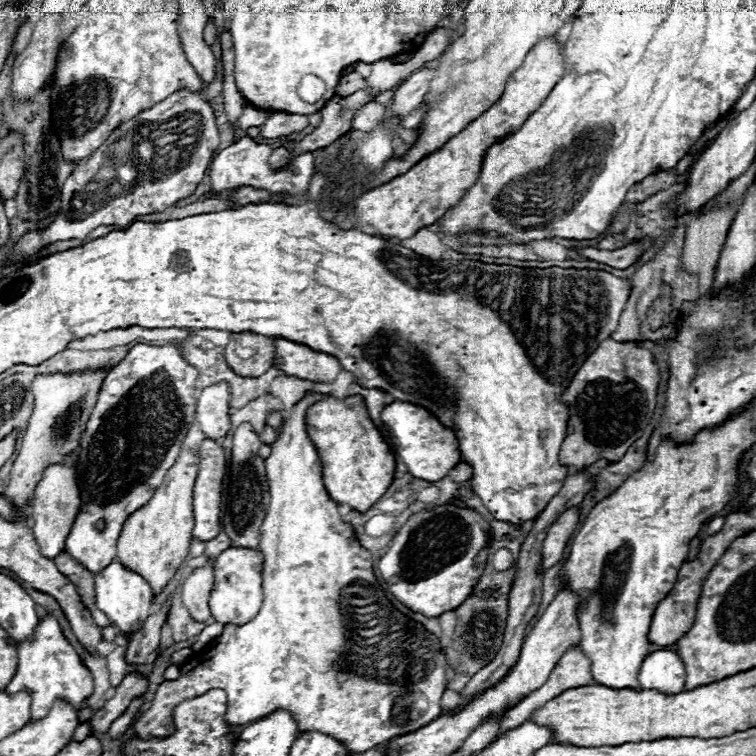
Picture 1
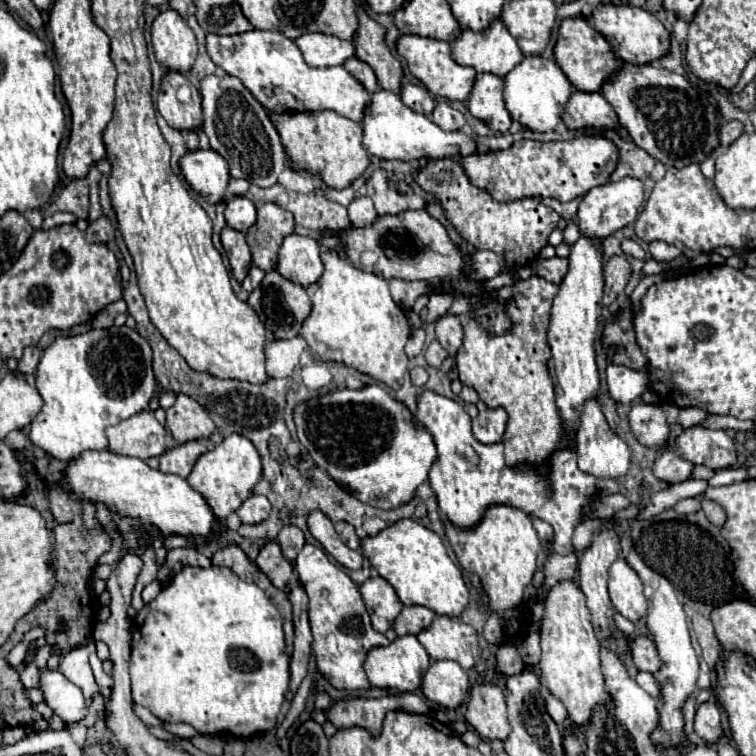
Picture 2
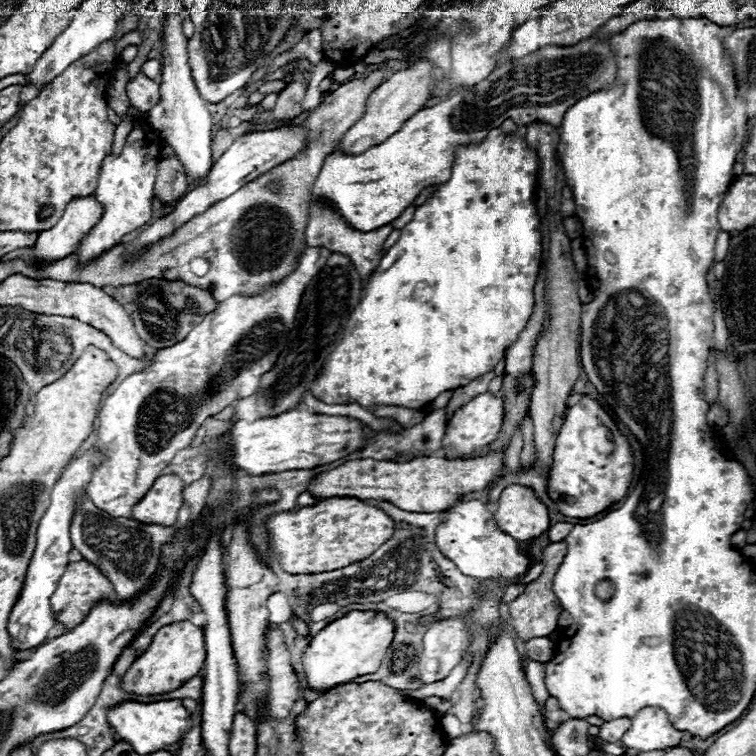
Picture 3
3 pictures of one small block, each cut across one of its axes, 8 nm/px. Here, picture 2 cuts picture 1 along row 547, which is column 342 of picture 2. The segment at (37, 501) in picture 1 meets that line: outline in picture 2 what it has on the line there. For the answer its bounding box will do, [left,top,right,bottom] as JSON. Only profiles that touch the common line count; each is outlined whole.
[296,34,356,68]

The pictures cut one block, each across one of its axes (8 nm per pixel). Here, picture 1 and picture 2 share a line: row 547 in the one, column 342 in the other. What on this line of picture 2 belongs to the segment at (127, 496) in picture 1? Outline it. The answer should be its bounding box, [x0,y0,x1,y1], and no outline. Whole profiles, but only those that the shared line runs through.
[206,30,372,122]

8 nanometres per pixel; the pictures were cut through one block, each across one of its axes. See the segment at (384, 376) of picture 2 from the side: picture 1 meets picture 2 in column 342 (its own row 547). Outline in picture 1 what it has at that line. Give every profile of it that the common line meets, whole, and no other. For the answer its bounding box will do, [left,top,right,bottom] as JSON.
[134,392,448,754]

